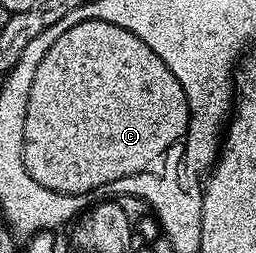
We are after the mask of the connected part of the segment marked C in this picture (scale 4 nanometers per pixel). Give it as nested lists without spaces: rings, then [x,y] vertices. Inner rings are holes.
[[[99,20],[68,27],[48,47],[36,67],[28,97],[28,115],[24,119],[22,153],[27,170],[42,184],[66,189],[66,193],[73,195],[78,189],[90,189],[90,185],[98,185],[100,181],[121,179],[142,169],[166,149],[186,124],[186,101],[182,101],[183,90],[178,89],[178,82],[166,73],[164,59],[144,39],[136,39],[132,31]]]

